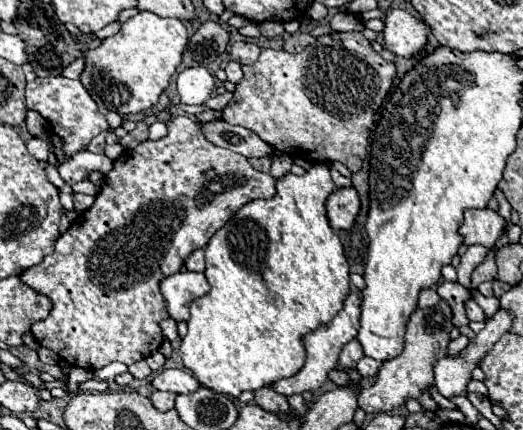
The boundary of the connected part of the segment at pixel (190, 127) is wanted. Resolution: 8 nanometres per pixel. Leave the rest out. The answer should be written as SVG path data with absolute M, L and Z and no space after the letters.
M177 116L177 118L171 118L167 122L167 128L169 128L169 134L165 138L161 138L161 140L147 140L147 142L139 144L137 148L133 148L133 150L125 150L123 156L113 162L113 170L107 174L107 178L105 178L105 182L103 182L103 186L101 186L101 190L99 190L93 206L87 212L83 212L83 216L77 216L77 220L73 220L71 228L57 238L55 252L51 256L45 256L41 260L41 264L37 264L37 266L33 266L33 268L29 268L29 270L25 270L21 274L21 280L25 284L29 284L31 288L35 288L41 294L47 294L53 300L51 314L43 322L35 322L31 326L31 334L35 336L35 340L39 342L39 346L45 346L45 348L53 350L63 362L67 362L71 366L79 366L79 368L85 368L85 370L93 372L93 370L99 370L99 368L115 362L115 360L129 366L129 364L133 364L137 360L143 360L151 352L155 352L161 346L161 342L163 342L163 334L161 334L159 322L163 318L169 318L169 314L165 310L165 300L163 300L163 296L159 292L159 282L163 278L179 272L183 268L183 264L185 264L185 258L193 250L205 248L207 242L209 242L209 238L235 212L239 212L239 208L243 208L247 202L257 200L257 198L273 198L275 192L277 192L275 190L275 182L277 180L271 174L255 170L245 156L241 156L237 152L229 152L227 148L219 148L213 142L205 140L205 136L203 136L197 120L193 120L189 116Z

